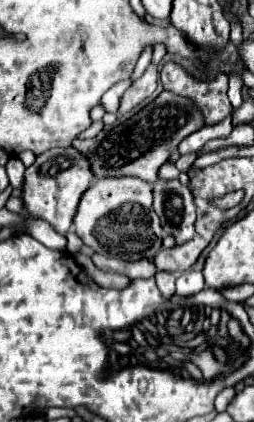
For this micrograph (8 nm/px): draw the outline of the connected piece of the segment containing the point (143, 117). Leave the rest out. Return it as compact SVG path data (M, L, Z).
M164 90L152 104L138 110L126 122L116 124L112 128L104 128L92 140L74 140L72 146L78 152L86 154L86 160L90 162L90 170L96 178L134 176L154 184L158 176L158 168L170 158L170 154L178 148L178 144L188 134L200 130L202 126L204 126L202 114L188 98Z

